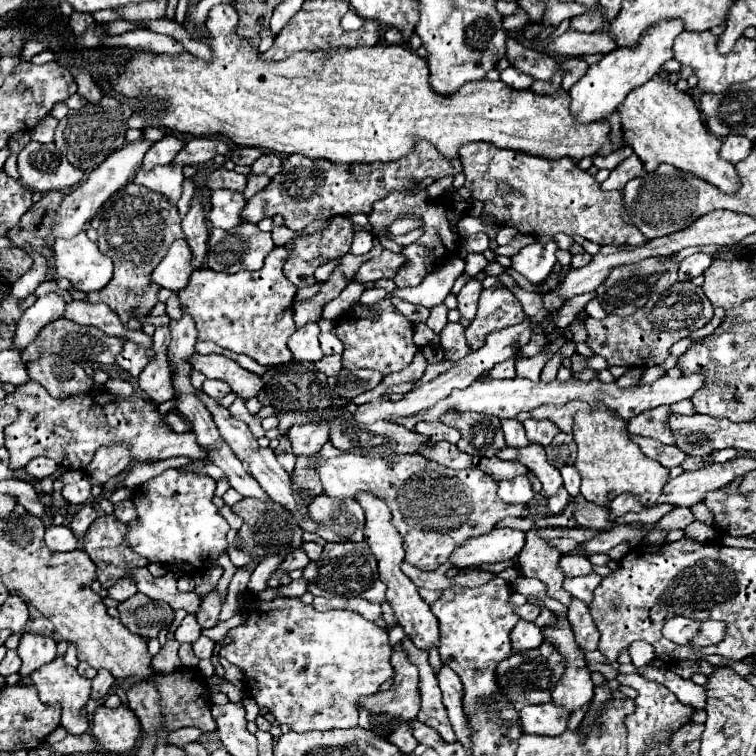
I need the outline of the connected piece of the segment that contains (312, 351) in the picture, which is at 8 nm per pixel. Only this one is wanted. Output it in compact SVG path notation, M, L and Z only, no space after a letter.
M309 322L305 326L301 326L291 338L289 338L289 350L293 352L293 358L303 362L317 362L323 352L319 346L319 326L315 322Z

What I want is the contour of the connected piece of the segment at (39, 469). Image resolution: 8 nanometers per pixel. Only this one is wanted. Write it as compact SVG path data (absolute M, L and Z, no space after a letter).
M39 456L39 458L33 458L27 466L25 466L25 472L29 478L45 478L49 474L53 474L57 470L57 462L53 462L51 458L45 458L45 456Z

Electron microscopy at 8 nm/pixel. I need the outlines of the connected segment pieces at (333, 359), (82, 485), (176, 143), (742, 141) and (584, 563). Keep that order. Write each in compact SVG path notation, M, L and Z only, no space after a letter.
M339 354L323 356L315 366L317 366L317 370L325 372L327 376L335 376L335 374L341 370L341 356L339 356Z
M79 480L79 482L75 482L75 484L63 486L63 496L69 500L69 504L71 504L73 508L83 506L83 504L89 500L89 494L91 494L91 484L85 482L85 480Z
M165 136L157 144L149 148L149 154L145 154L143 170L151 170L155 166L167 166L171 160L175 160L177 152L183 148L183 142L175 136Z
M729 136L727 140L723 140L721 156L735 164L735 162L741 162L743 158L747 158L751 148L753 148L753 142L747 136Z
M565 554L559 558L559 568L563 570L563 574L567 578L575 578L575 576L585 576L593 572L593 564L589 562L587 556L579 556L579 554Z

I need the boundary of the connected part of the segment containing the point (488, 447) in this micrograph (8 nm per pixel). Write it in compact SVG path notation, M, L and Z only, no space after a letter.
M447 414L443 422L461 432L457 448L469 456L495 458L497 452L505 448L499 418L481 418L481 414Z

